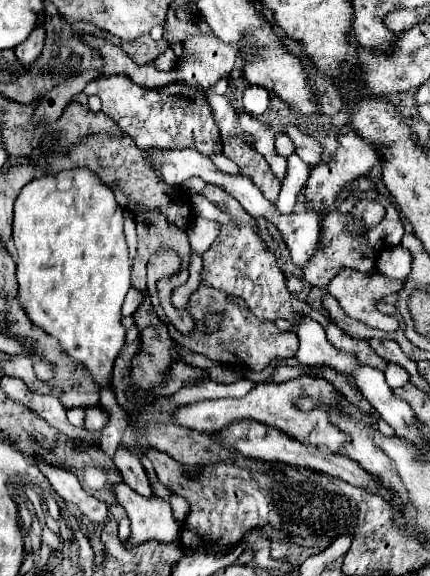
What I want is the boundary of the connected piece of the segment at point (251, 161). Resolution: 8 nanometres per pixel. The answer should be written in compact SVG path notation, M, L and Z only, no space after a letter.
M238 139L226 141L222 151L224 151L224 155L228 159L232 159L240 167L242 175L248 175L248 177L254 179L256 187L262 191L262 195L266 199L276 203L278 191L280 191L280 183L274 177L274 173L270 171L270 165L266 163L266 159L258 151L250 149L244 141L238 141Z

